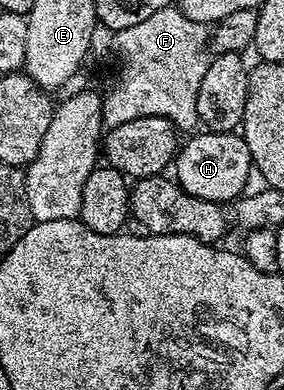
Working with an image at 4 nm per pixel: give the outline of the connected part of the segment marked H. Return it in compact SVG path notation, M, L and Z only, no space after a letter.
M200 130L187 138L189 140L185 144L183 141L179 145L174 161L176 183L182 190L186 190L186 194L197 196L203 200L235 201L247 189L244 187L248 184L248 175L253 175L254 172L252 155L246 146L243 135L236 132Z

